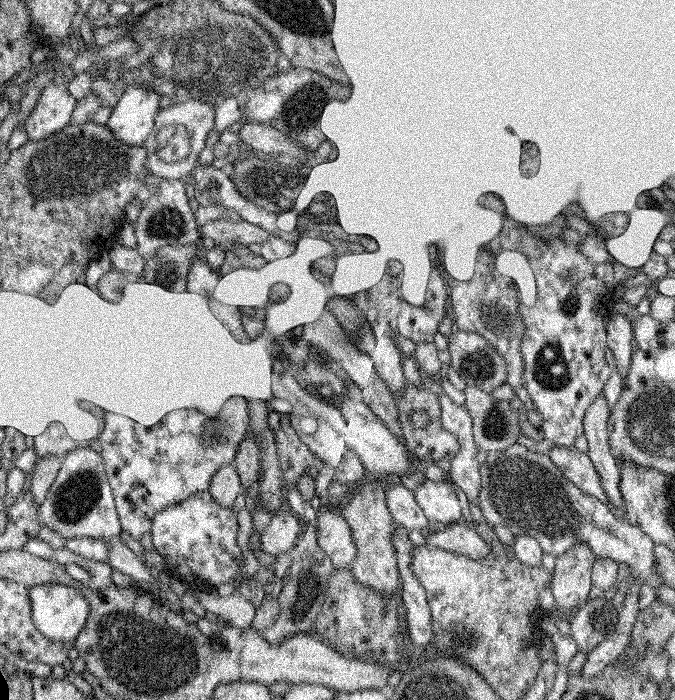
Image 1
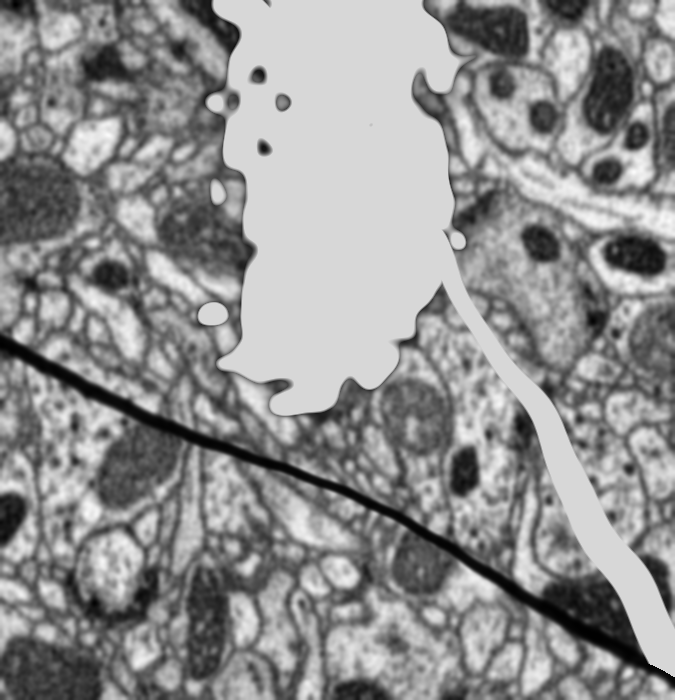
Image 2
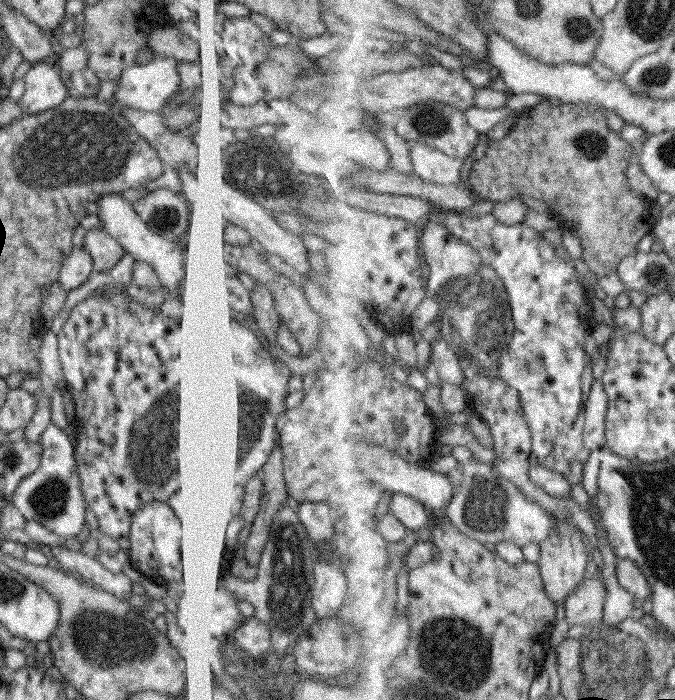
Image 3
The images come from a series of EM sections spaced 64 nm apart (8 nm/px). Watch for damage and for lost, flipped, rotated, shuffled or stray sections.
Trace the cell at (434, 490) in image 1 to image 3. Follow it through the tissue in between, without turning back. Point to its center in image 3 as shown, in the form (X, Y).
(410, 512)

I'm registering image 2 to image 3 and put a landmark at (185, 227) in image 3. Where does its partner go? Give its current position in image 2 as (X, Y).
(136, 286)

